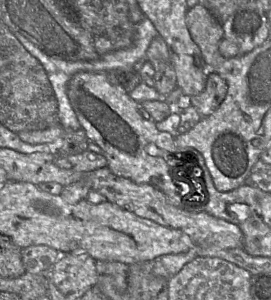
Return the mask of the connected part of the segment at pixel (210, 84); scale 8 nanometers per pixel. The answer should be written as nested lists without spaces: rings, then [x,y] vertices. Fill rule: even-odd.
[[[208,69],[203,91],[185,99],[185,102],[193,106],[202,117],[206,117],[218,108],[226,93],[226,81],[218,73]]]

